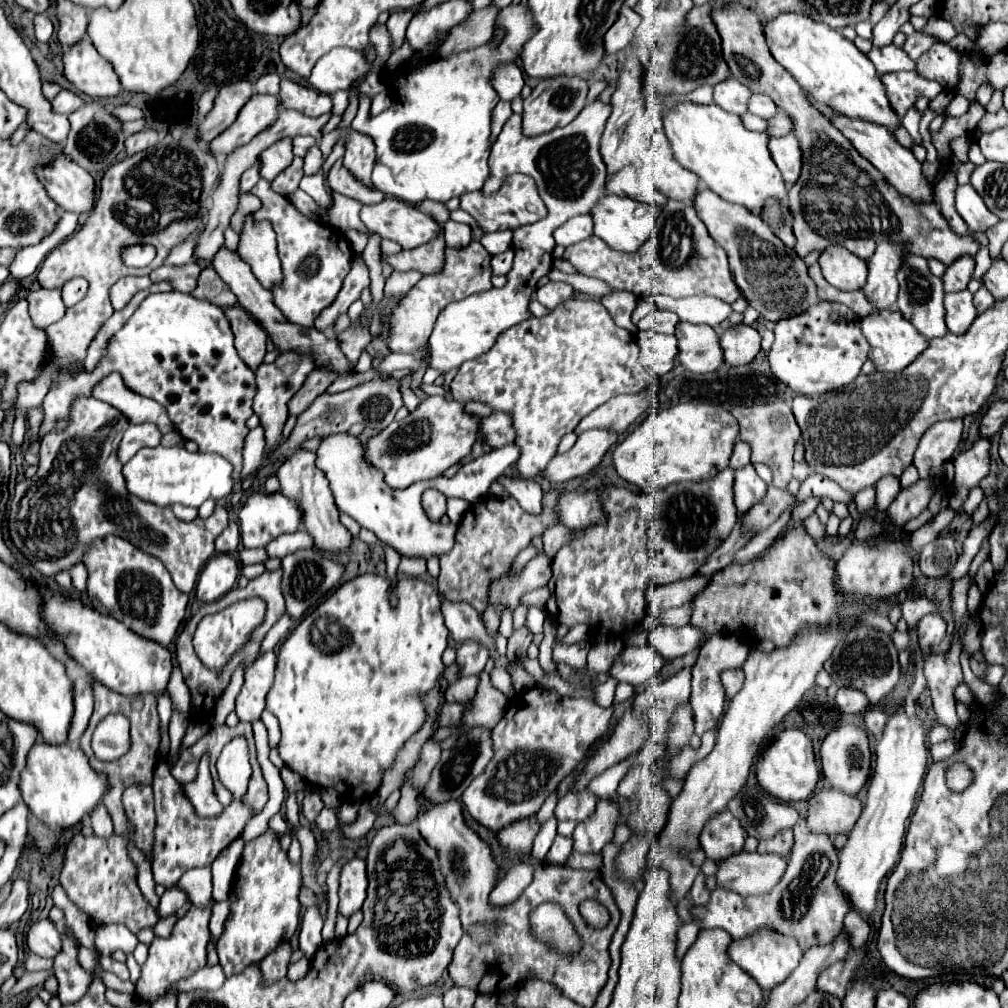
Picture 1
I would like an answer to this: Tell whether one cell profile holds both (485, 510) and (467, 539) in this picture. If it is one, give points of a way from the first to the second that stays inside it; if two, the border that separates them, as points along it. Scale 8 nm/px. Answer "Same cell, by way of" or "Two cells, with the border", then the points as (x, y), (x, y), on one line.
Same cell, by way of (469, 539)

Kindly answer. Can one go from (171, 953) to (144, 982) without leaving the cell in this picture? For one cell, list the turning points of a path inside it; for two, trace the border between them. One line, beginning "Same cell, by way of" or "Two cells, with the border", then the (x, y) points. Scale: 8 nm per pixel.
Same cell, by way of (163, 971)

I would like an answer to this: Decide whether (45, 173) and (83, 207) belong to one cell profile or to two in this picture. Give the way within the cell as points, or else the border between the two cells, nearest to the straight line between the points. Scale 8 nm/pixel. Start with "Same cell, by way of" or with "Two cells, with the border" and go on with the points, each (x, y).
Same cell, by way of (65, 186)

